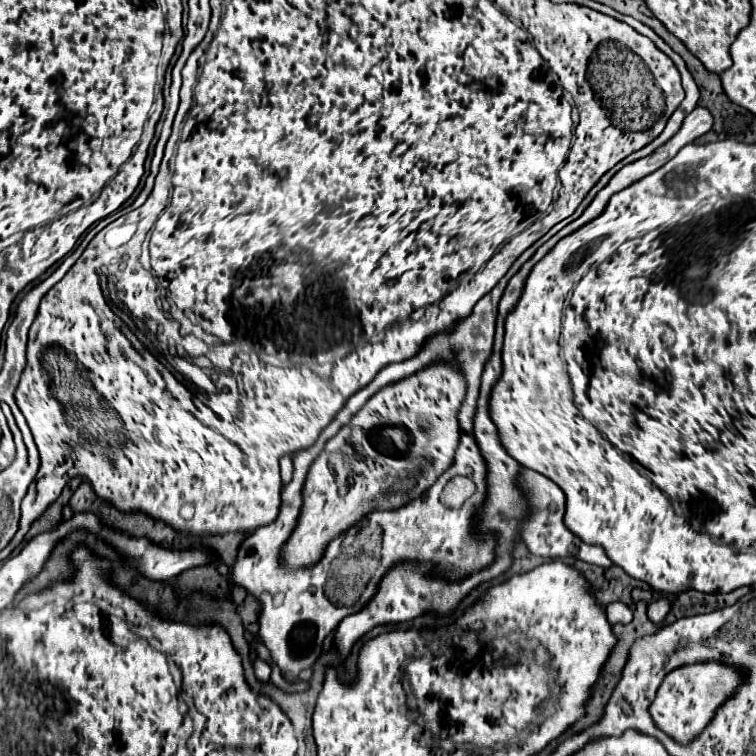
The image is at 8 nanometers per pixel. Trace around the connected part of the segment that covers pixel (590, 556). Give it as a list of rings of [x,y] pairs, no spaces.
[[[579,540],[579,560],[585,560],[585,562],[595,564],[595,566],[601,566],[601,568],[611,568],[613,566],[613,562],[609,560],[609,556],[605,556],[603,548],[585,544],[581,540]]]

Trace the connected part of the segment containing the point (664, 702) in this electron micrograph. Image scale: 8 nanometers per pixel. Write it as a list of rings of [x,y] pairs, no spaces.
[[[709,660],[681,666],[665,676],[653,704],[649,706],[649,714],[661,732],[679,744],[689,744],[703,732],[703,728],[707,728],[707,724],[715,718],[717,708],[721,708],[739,690],[741,684],[743,670],[735,668],[733,664],[717,664]]]

